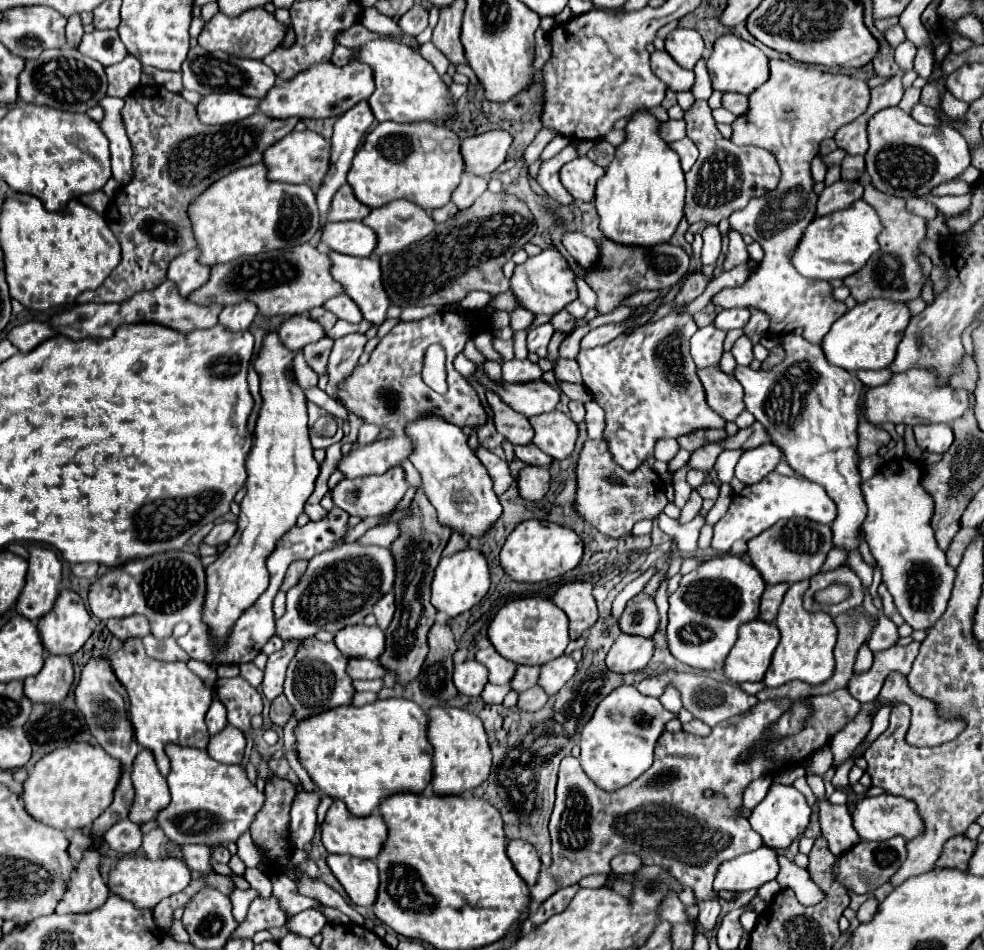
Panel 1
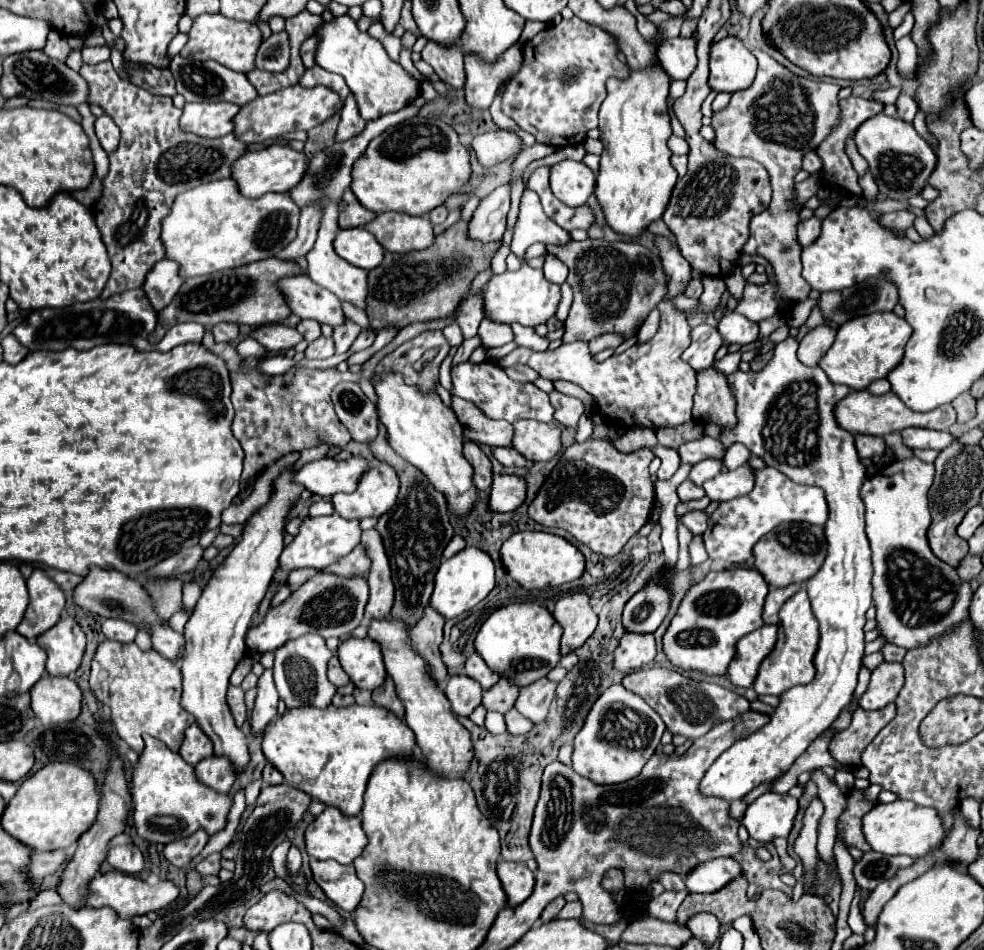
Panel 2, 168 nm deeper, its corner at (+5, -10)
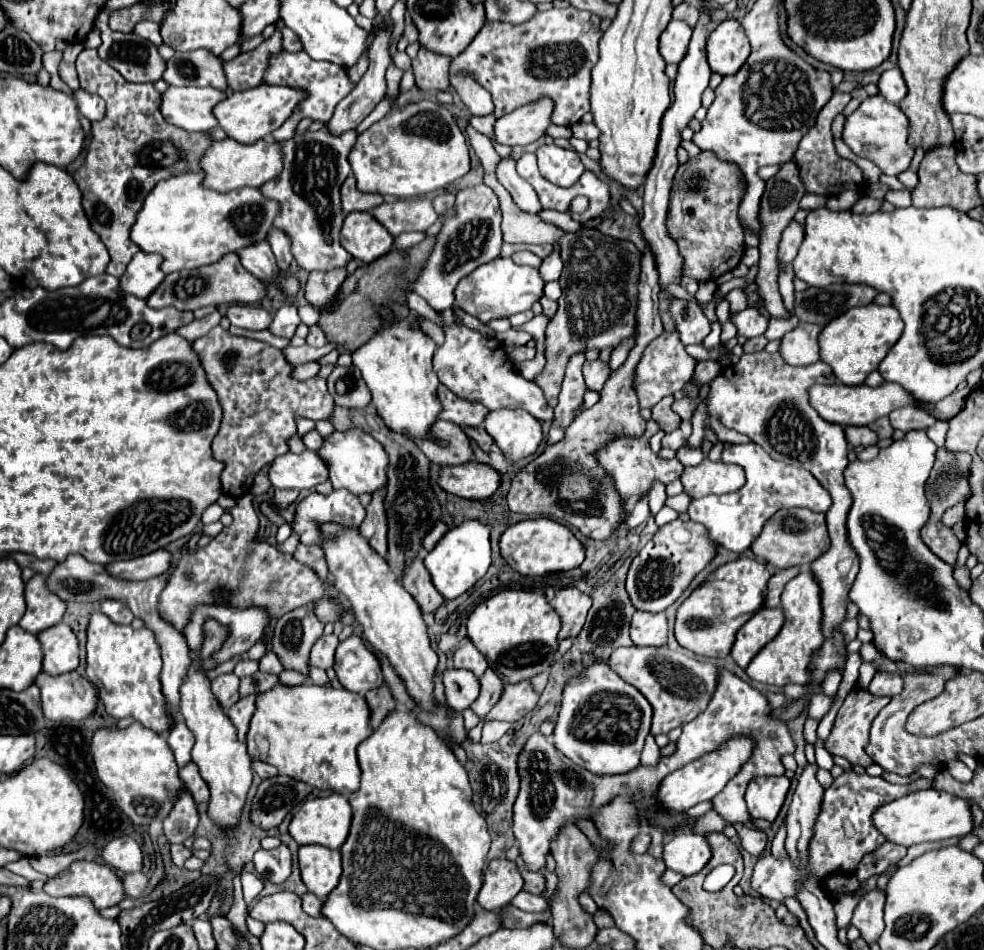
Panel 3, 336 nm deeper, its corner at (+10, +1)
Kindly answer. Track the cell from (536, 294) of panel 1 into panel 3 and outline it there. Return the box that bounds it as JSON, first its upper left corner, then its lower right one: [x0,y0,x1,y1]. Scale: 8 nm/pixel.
[454,257,544,323]

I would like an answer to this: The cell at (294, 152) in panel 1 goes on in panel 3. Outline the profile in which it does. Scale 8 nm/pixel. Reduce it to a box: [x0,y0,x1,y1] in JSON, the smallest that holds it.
[200,139,282,193]

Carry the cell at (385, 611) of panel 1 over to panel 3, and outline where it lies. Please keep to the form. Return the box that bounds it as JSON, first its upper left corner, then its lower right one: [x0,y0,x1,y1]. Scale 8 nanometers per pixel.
[360,489,388,555]

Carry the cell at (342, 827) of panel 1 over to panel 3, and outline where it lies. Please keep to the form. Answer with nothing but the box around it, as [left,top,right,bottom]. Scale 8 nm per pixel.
[290,793,350,849]

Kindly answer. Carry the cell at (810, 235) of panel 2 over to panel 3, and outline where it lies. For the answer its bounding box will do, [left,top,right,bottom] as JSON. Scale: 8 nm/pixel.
[778,221,804,263]

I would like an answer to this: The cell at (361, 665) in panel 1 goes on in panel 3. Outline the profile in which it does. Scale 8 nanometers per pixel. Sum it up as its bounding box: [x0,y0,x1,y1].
[310,633,338,669]

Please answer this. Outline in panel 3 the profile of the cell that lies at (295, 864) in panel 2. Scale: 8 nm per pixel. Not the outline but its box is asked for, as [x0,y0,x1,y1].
[252,845,292,885]

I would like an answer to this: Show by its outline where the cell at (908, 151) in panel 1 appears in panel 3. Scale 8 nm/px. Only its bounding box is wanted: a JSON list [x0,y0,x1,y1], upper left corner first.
[842,95,914,175]

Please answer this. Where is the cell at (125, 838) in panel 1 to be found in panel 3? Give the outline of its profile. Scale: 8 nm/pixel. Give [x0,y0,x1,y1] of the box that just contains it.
[102,837,142,873]

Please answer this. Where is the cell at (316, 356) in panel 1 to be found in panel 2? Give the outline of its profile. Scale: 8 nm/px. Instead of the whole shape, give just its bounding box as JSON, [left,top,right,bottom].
[305,336,335,358]

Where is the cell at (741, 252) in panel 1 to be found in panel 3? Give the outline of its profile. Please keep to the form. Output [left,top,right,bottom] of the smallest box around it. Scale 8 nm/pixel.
[726,289,748,313]

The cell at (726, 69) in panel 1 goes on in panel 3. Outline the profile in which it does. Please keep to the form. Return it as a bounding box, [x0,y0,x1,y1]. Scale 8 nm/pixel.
[708,19,750,75]

